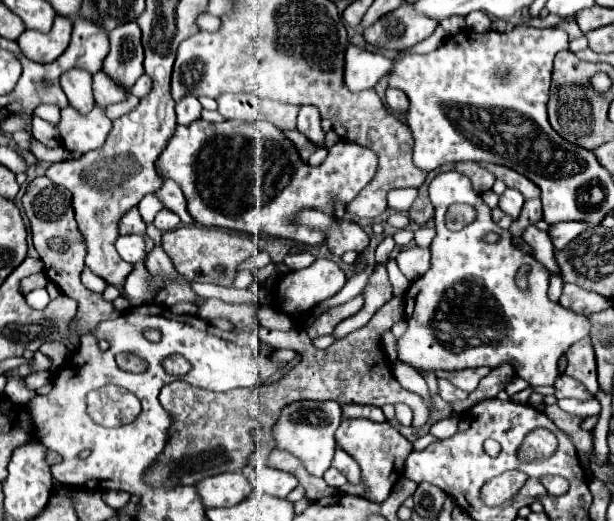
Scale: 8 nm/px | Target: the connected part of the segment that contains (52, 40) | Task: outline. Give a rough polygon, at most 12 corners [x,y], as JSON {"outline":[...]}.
{"outline":[[72,20],[52,30],[24,30],[16,42],[26,58],[46,64],[68,48]]}

